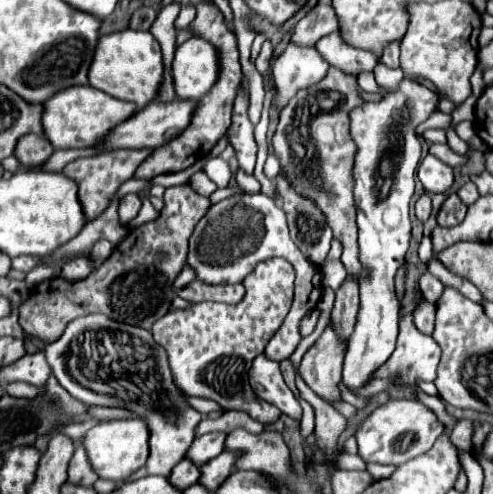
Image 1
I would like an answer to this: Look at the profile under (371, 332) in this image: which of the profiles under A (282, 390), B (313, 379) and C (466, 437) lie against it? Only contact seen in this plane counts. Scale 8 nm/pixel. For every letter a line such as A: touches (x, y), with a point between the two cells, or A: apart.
A: apart
B: touches (343, 360)
C: apart

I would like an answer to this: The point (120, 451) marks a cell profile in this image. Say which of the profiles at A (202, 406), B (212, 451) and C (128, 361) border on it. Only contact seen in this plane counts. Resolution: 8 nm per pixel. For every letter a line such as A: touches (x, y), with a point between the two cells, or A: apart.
A: apart
B: apart
C: touches (147, 443)

